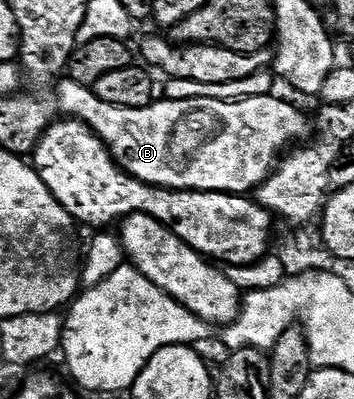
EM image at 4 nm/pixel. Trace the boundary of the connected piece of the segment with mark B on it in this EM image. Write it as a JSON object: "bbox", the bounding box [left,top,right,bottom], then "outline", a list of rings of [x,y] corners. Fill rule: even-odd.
{"bbox":[56,79,308,194],"outline":[[[71,79],[61,80],[56,87],[56,105],[64,112],[61,114],[65,118],[90,126],[100,142],[108,146],[113,161],[120,168],[125,169],[134,179],[147,185],[156,185],[159,189],[189,189],[192,193],[251,194],[273,172],[281,154],[293,143],[303,142],[303,137],[308,133],[308,121],[304,118],[303,111],[295,109],[290,102],[274,97],[275,95],[248,97],[237,101],[210,98],[188,98],[185,101],[156,99],[151,105],[141,109],[127,109],[102,103],[102,99],[94,95],[91,87],[74,83]]]}

